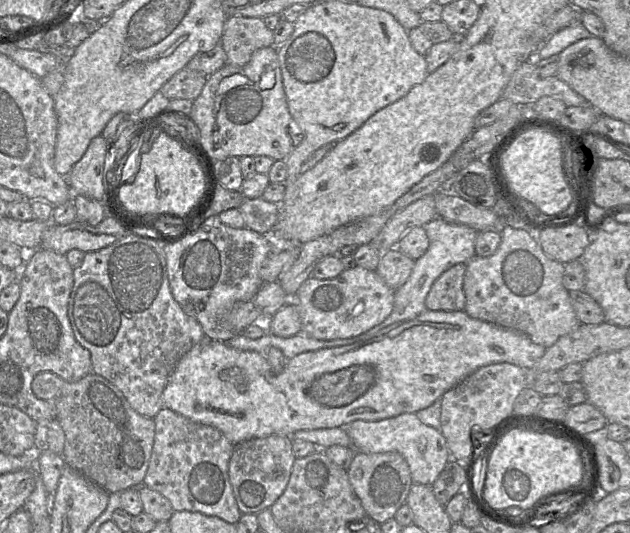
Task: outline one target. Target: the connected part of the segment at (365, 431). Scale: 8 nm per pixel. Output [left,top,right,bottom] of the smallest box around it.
[342,413,452,486]

